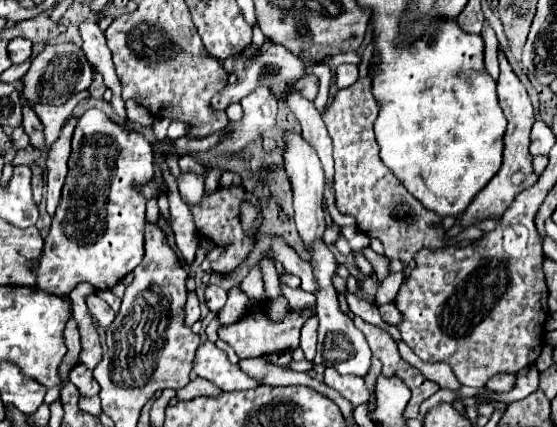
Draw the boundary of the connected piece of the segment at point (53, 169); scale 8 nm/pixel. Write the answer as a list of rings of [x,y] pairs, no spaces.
[[[70,116],[66,120],[64,128],[60,130],[58,140],[48,150],[48,158],[46,158],[46,168],[48,168],[48,176],[46,176],[46,210],[48,210],[50,216],[54,216],[56,206],[60,202],[64,178],[66,178],[66,172],[68,172],[70,140],[72,140],[72,132],[76,128],[76,122],[78,120],[74,116]]]

